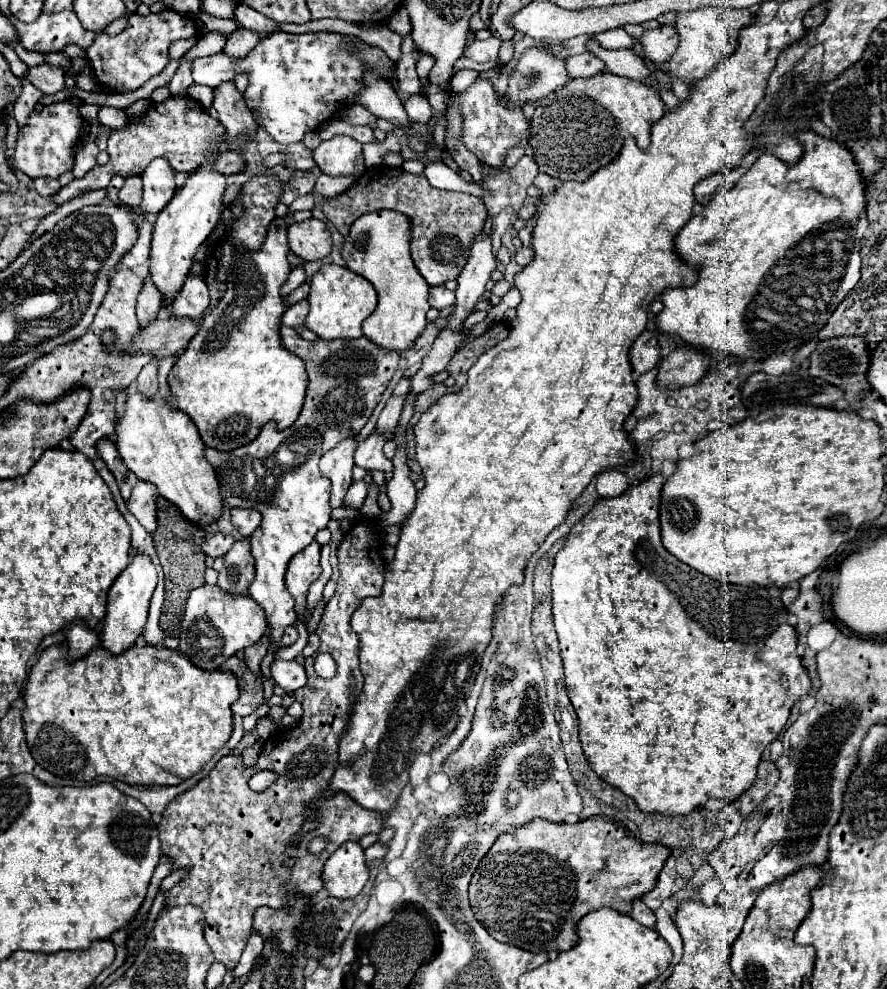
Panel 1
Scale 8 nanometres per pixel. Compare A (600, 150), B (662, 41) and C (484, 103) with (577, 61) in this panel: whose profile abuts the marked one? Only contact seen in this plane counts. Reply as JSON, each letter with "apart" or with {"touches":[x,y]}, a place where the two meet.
{"A":{"touches":[587,77]},"B":"apart","C":"apart"}

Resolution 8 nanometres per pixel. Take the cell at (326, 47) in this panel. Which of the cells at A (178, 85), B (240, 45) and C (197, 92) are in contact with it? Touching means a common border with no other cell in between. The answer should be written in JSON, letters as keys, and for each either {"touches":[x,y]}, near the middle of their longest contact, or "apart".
{"A":{"touches":[191,72]},"B":{"touches":[243,55]},"C":{"touches":[204,85]}}

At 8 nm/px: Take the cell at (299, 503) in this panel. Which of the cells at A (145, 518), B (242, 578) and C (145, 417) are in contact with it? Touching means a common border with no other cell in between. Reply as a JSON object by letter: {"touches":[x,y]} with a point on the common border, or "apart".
{"A":"apart","B":{"touches":[254,565]},"C":{"touches":[216,474]}}

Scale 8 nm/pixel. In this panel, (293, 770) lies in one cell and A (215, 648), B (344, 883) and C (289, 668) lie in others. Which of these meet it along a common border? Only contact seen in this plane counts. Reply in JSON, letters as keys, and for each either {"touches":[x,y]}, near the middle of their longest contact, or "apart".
{"A":"apart","B":{"touches":[331,855]},"C":{"touches":[306,680]}}

